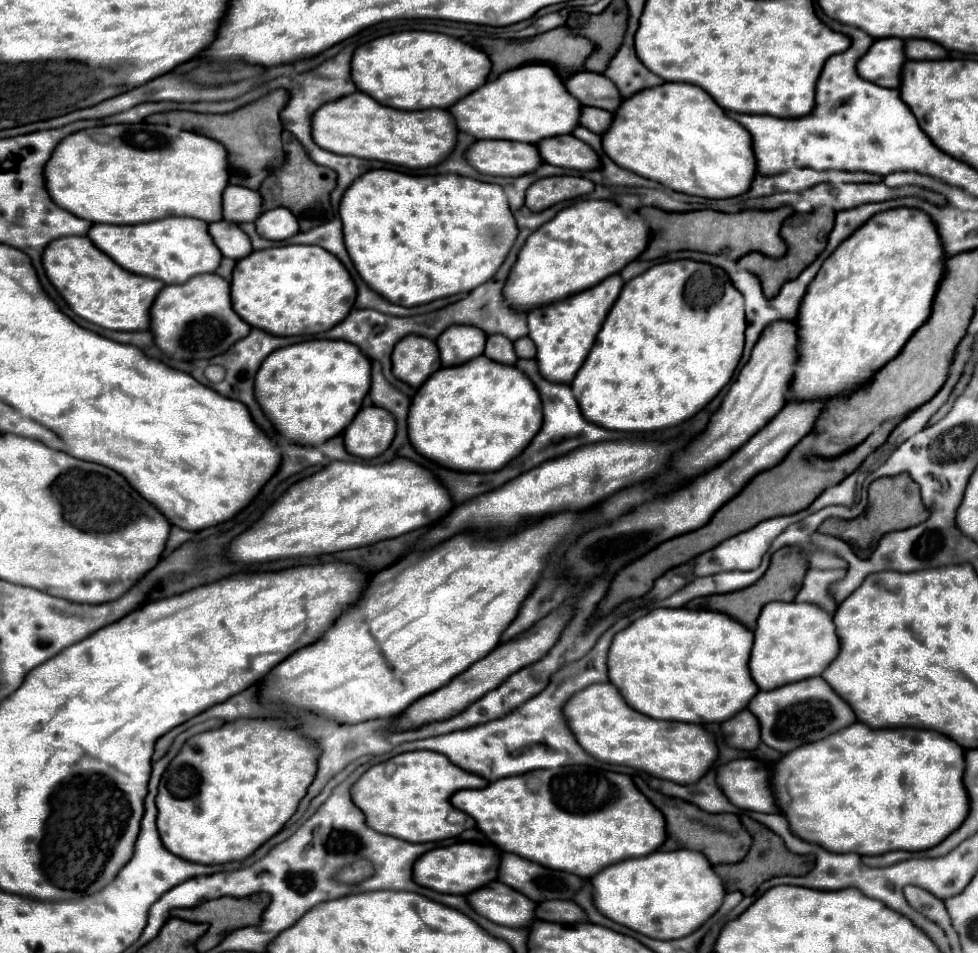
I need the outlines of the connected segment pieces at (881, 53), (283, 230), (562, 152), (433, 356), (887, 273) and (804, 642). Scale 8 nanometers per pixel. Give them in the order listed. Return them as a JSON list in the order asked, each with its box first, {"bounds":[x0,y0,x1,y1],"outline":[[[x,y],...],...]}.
[{"bounds":[856,40,906,88],"outline":[[[874,40],[872,48],[868,48],[868,52],[858,60],[856,70],[864,80],[884,88],[898,88],[904,62],[906,56],[902,40]]]},{"bounds":[256,208,298,240],"outline":[[[274,208],[258,216],[256,232],[266,240],[286,240],[298,232],[296,218],[286,208]]]},{"bounds":[536,136,600,170],"outline":[[[556,136],[552,140],[540,140],[536,148],[540,158],[554,166],[570,170],[596,170],[600,164],[596,152],[592,152],[588,144],[576,140],[574,136]]]},{"bounds":[392,336,440,388],"outline":[[[424,336],[402,338],[392,352],[392,372],[398,380],[420,388],[440,368],[440,354],[434,340]]]},{"bounds":[788,208,944,400],"outline":[[[896,208],[872,216],[824,260],[808,286],[798,314],[800,358],[788,400],[830,398],[870,380],[928,320],[944,272],[942,238],[924,210]]]},{"bounds":[750,602,838,690],"outline":[[[770,602],[762,608],[754,644],[750,652],[750,676],[760,690],[780,688],[784,684],[804,680],[808,676],[820,676],[824,668],[838,656],[838,636],[832,622],[820,606],[798,602]]]}]

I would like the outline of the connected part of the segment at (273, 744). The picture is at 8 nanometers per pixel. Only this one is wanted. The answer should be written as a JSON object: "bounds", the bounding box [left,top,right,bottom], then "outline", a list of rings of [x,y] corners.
{"bounds":[156,718,320,864],"outline":[[[238,718],[216,730],[188,738],[164,770],[156,796],[158,832],[164,846],[190,862],[224,864],[248,858],[256,848],[280,832],[306,796],[320,758],[316,742],[300,734],[296,726],[296,720]]]}

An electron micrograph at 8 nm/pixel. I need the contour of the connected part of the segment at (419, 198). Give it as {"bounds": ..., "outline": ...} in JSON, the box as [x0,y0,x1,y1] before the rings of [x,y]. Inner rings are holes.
{"bounds":[340,170,518,306],"outline":[[[370,170],[354,180],[340,202],[344,242],[362,280],[382,298],[400,306],[420,306],[438,298],[470,292],[490,280],[512,250],[518,226],[504,190],[458,174],[412,176],[396,170]]]}

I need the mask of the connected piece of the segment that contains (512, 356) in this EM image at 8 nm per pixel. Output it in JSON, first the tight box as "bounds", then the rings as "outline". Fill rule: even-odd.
{"bounds":[484,334,518,364],"outline":[[[492,334],[488,336],[488,342],[486,342],[486,350],[484,354],[496,362],[502,362],[502,364],[516,364],[518,356],[514,352],[514,346],[512,346],[512,340],[508,340],[506,336],[502,334]]]}

